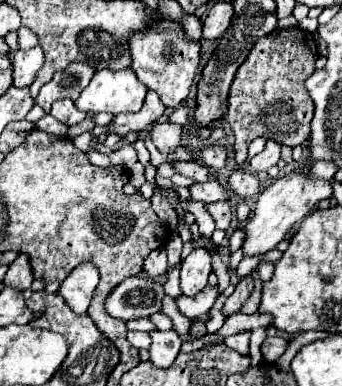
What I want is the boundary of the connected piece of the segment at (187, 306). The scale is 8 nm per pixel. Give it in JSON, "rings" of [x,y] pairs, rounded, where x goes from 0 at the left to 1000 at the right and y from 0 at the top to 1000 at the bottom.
{"rings":[[[611,741],[605,756],[582,756],[576,767],[523,762],[523,767],[512,772],[512,788],[518,788],[518,798],[523,798],[523,808],[529,808],[535,819],[547,819],[553,829],[564,829],[564,824],[582,824],[582,819],[605,813],[611,798],[623,793],[623,782],[635,777],[635,767],[640,767],[635,746],[617,746],[617,741]]]}

